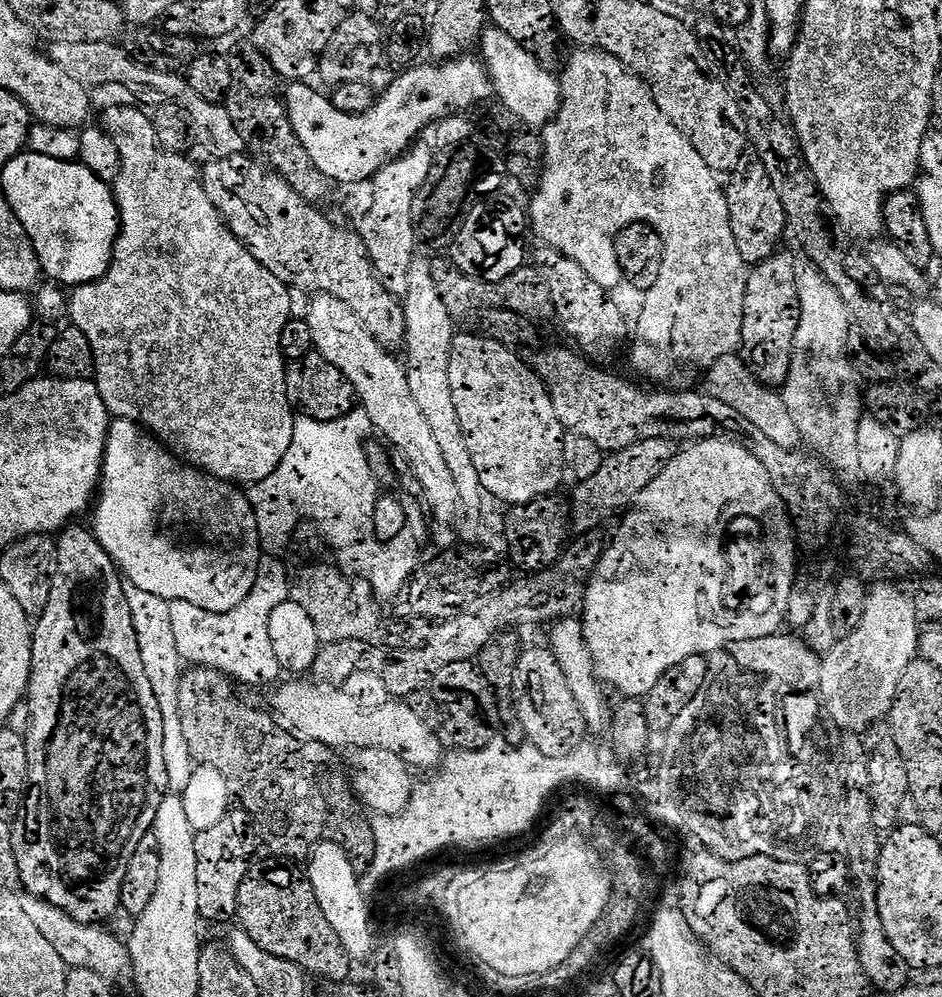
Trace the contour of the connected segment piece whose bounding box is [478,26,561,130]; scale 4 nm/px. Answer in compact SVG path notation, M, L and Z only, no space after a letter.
M493 26L485 27L478 40L479 46L484 69L492 80L495 99L504 103L503 111L515 116L521 125L532 130L540 130L545 124L551 124L561 102L557 77L551 76L549 69L510 38L509 34Z

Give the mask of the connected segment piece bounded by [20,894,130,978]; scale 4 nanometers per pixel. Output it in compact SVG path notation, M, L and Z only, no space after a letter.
M24 894L20 896L20 901L22 902L23 912L30 917L30 922L34 922L34 926L38 929L38 934L42 934L46 938L46 942L50 942L50 946L54 946L54 950L58 950L58 958L62 958L62 962L68 965L69 969L85 968L107 978L120 976L123 972L125 975L129 971L130 961L127 943L123 939L119 940L114 933L107 932L107 927L94 924L80 924L74 918L70 918L60 908L50 906L48 902L40 899L39 896Z

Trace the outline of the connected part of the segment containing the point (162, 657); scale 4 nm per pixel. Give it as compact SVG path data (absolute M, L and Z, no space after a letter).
M145 592L129 599L131 618L138 638L139 654L142 656L143 672L149 679L150 688L154 691L155 701L158 702L162 714L163 734L167 745L178 744L181 741L181 728L178 712L176 711L176 657L179 652L170 620L170 602L156 595Z

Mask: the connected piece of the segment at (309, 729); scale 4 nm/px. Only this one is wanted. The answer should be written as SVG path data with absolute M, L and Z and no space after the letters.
M293 685L276 697L276 708L285 719L284 724L293 728L293 731L312 736L312 739L326 740L337 750L388 750L412 770L432 770L441 763L437 739L433 739L432 734L412 715L410 706L404 706L401 702L389 702L380 704L377 708L368 708L358 706L357 701L344 694L339 687L325 691Z

